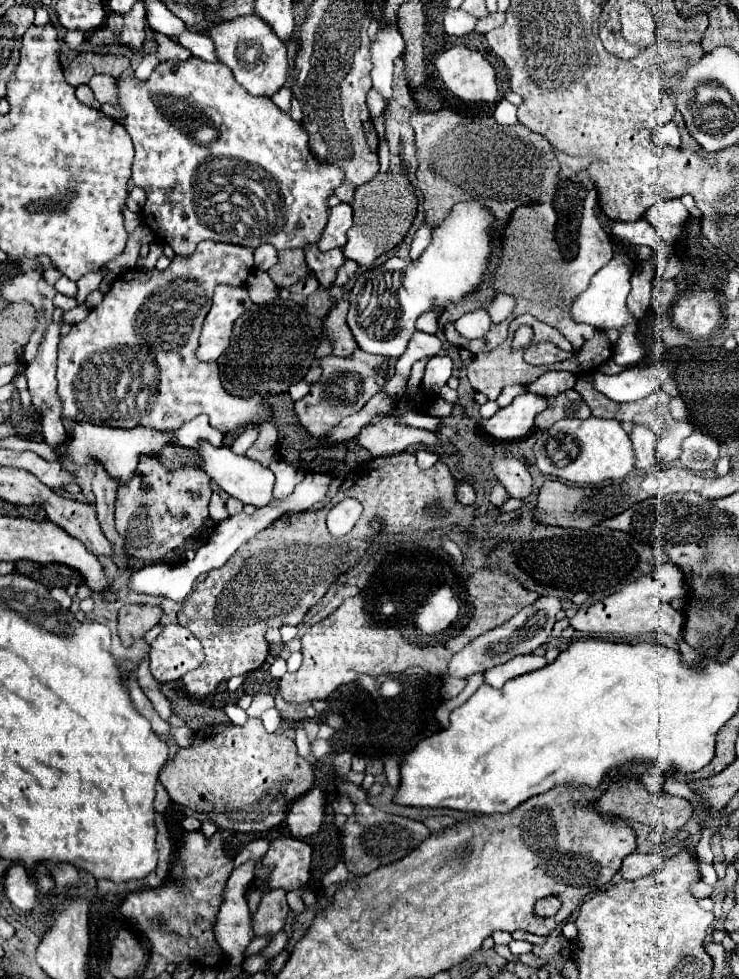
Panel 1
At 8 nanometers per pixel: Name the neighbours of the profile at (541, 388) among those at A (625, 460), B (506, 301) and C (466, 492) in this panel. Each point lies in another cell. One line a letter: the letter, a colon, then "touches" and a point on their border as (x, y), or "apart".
A: apart
B: apart
C: apart

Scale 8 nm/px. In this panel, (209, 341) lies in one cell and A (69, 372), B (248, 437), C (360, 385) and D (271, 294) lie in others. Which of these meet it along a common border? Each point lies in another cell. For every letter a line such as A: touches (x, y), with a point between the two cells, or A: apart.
A: touches (205, 318)
B: apart
C: apart
D: touches (248, 294)

